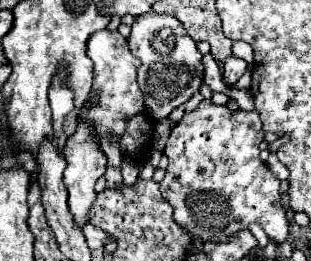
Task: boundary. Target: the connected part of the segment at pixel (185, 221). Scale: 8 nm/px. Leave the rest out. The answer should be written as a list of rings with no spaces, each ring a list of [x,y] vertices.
[[[200,101],[192,113],[184,115],[180,123],[172,127],[172,133],[166,141],[164,155],[170,159],[170,163],[166,167],[166,177],[160,183],[162,197],[166,197],[166,201],[174,207],[174,221],[202,243],[226,243],[230,237],[238,235],[242,229],[248,229],[252,223],[258,223],[276,243],[284,243],[288,229],[286,211],[280,205],[280,179],[260,159],[258,145],[262,141],[264,131],[256,111],[230,111],[226,105]]]

